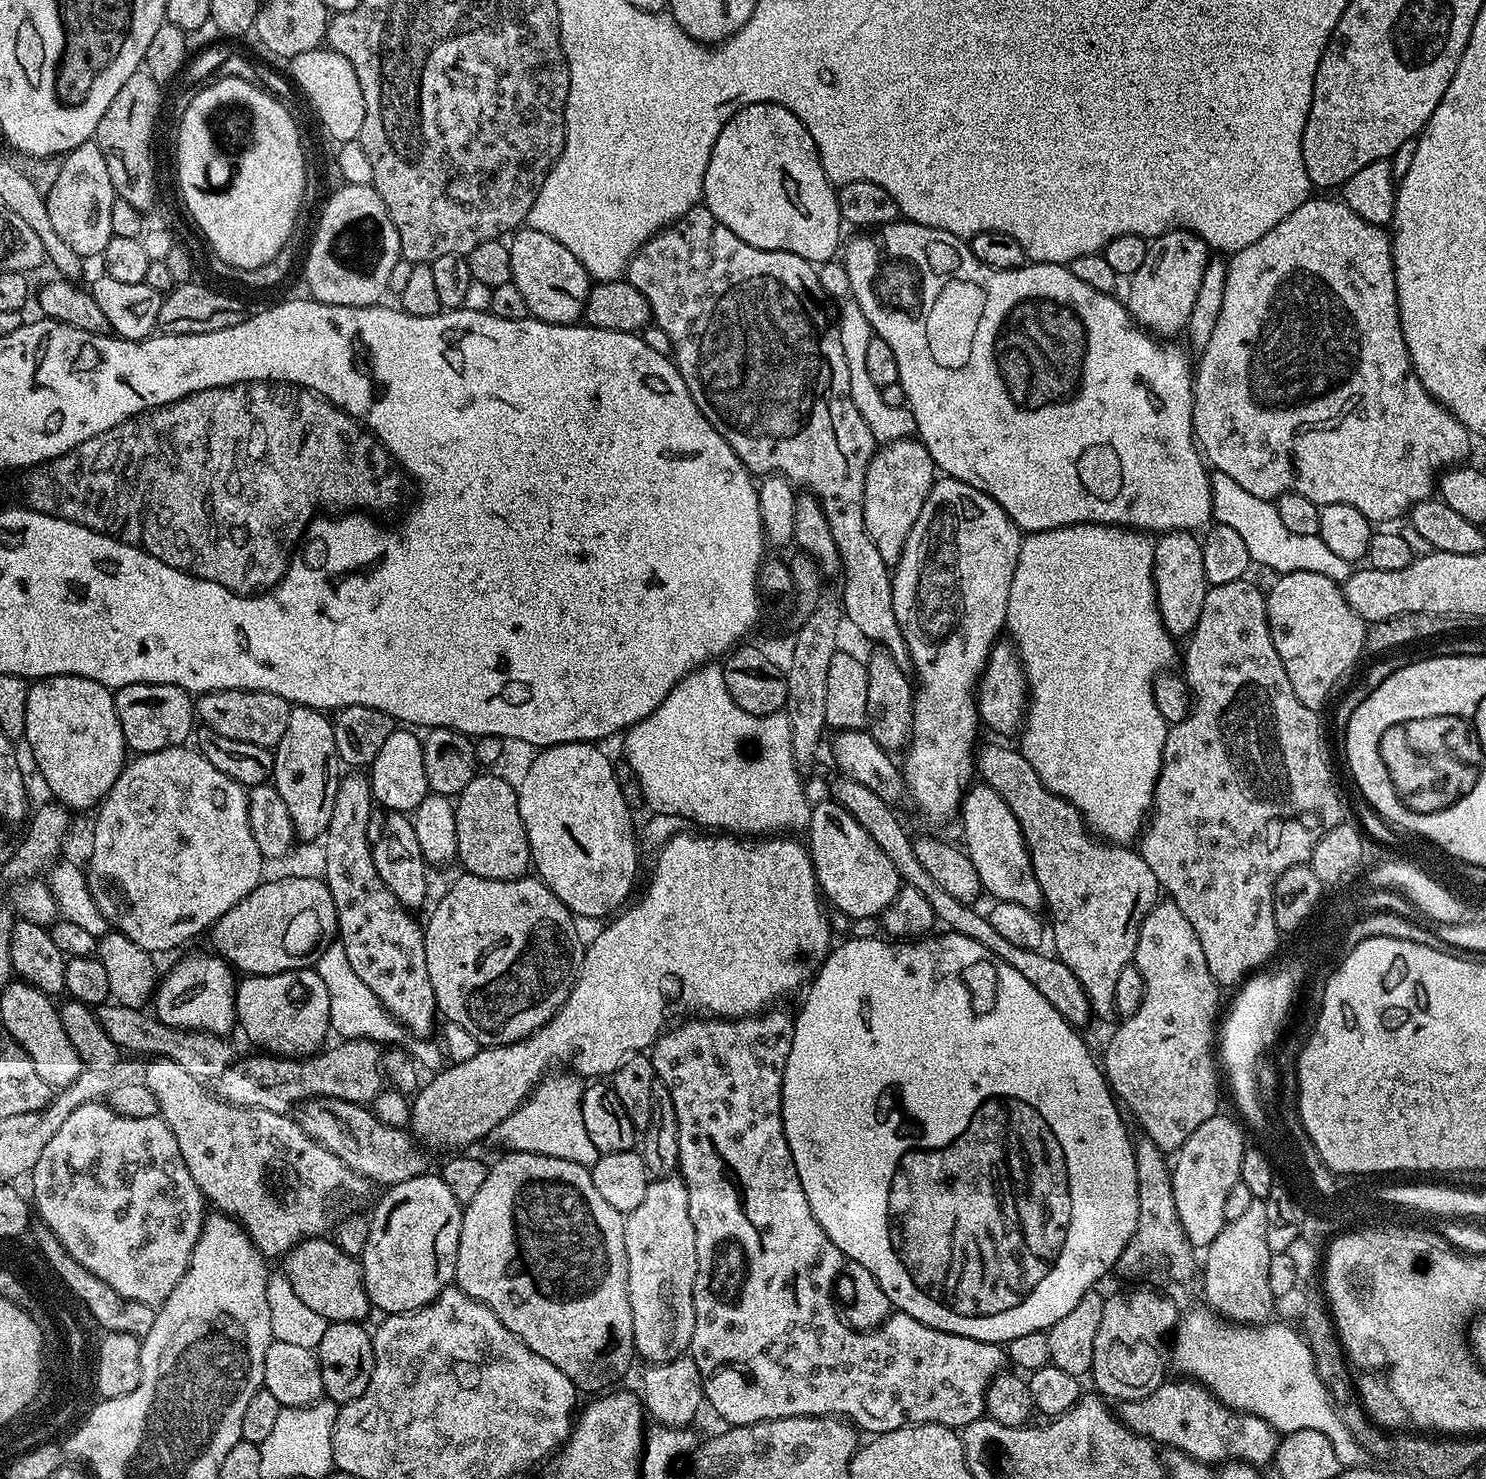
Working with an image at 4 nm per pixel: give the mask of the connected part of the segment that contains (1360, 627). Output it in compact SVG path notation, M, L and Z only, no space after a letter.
M1286 572L1277 580L1280 581L1266 592L1268 626L1274 650L1278 652L1282 666L1286 666L1286 678L1290 678L1290 686L1294 686L1298 702L1307 708L1323 709L1332 687L1359 662L1360 655L1365 655L1369 625L1346 602L1343 587L1337 581L1326 578L1326 574Z

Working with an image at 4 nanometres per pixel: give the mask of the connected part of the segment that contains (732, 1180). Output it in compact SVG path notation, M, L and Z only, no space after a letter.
M765 1010L755 1016L739 1018L696 1018L677 1028L669 1027L660 1033L650 1049L652 1065L659 1080L670 1090L674 1102L674 1114L678 1118L678 1175L684 1181L688 1195L688 1210L692 1230L696 1235L696 1281L694 1282L694 1334L690 1355L698 1366L702 1378L704 1399L728 1426L757 1424L763 1420L777 1420L791 1416L831 1416L851 1422L861 1433L879 1434L893 1432L907 1424L941 1424L947 1428L962 1430L970 1422L985 1415L984 1392L999 1372L1005 1371L1006 1352L999 1344L982 1342L969 1336L939 1332L918 1318L896 1310L887 1320L881 1320L875 1328L852 1328L840 1315L834 1299L836 1275L840 1273L842 1257L838 1246L830 1242L826 1230L818 1226L818 1218L806 1202L806 1190L798 1178L790 1146L786 1142L782 1122L782 1078L786 1058L790 1054L790 1042L794 1038L794 1020L784 1012Z

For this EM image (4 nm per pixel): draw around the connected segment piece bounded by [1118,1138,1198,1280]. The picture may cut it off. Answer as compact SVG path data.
M1140 1138L1134 1144L1136 1150L1136 1181L1138 1182L1138 1226L1130 1238L1130 1242L1122 1250L1119 1271L1132 1272L1135 1268L1146 1268L1150 1263L1165 1264L1168 1272L1176 1280L1188 1280L1192 1271L1197 1271L1198 1260L1192 1257L1194 1245L1182 1230L1182 1222L1178 1218L1178 1210L1174 1206L1174 1190L1172 1189L1172 1168L1169 1157L1153 1140Z

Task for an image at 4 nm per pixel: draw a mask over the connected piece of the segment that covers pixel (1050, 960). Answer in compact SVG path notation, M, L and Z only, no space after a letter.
M837 775L835 779L830 792L831 799L842 805L855 818L858 826L862 826L862 830L866 830L866 834L870 834L870 838L874 838L878 846L882 846L882 854L886 854L886 858L894 862L894 870L898 870L901 881L914 886L914 890L919 890L926 897L926 902L930 902L930 910L934 910L937 921L941 925L944 923L943 927L947 931L956 932L966 938L974 938L974 942L982 942L986 950L1002 958L1002 962L1014 966L1014 970L1018 970L1018 974L1022 974L1022 978L1026 978L1026 982L1030 982L1034 990L1038 990L1038 994L1042 994L1042 998L1046 998L1046 1002L1050 1002L1050 1006L1054 1006L1054 1010L1058 1010L1058 1014L1066 1018L1066 1022L1081 1026L1080 1024L1093 1019L1090 998L1086 998L1086 990L1082 990L1082 982L1074 978L1074 970L1070 970L1070 966L1057 960L1055 955L1048 953L1047 956L1047 951L1022 950L1006 942L1006 938L1002 938L1002 934L998 934L998 930L990 926L987 915L980 913L979 916L973 905L958 902L958 898L946 894L946 890L942 890L942 886L938 886L938 882L934 882L934 878L926 874L922 862L918 862L918 854L914 854L913 837L908 836L904 830L904 824L896 817L897 809L893 805L878 798L878 794L870 790L870 786L862 786L862 782L854 782L849 776Z

